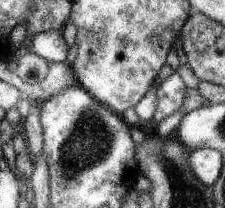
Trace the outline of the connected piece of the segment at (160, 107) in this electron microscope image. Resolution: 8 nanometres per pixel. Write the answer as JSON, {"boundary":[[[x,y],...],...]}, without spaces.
{"boundary":[[[174,72],[172,76],[160,82],[156,90],[157,106],[152,121],[158,124],[180,110],[186,98],[186,84],[184,80]]]}

